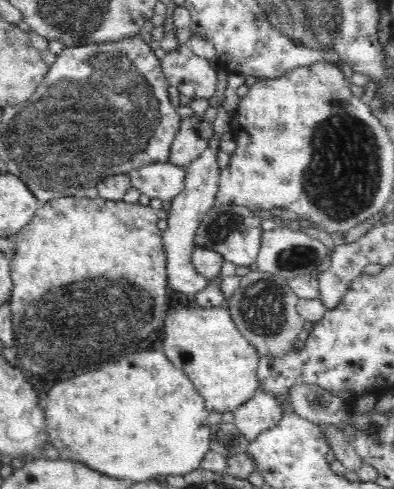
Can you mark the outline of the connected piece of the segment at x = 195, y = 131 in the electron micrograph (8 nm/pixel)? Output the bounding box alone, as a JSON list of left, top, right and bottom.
[168,114,213,167]

